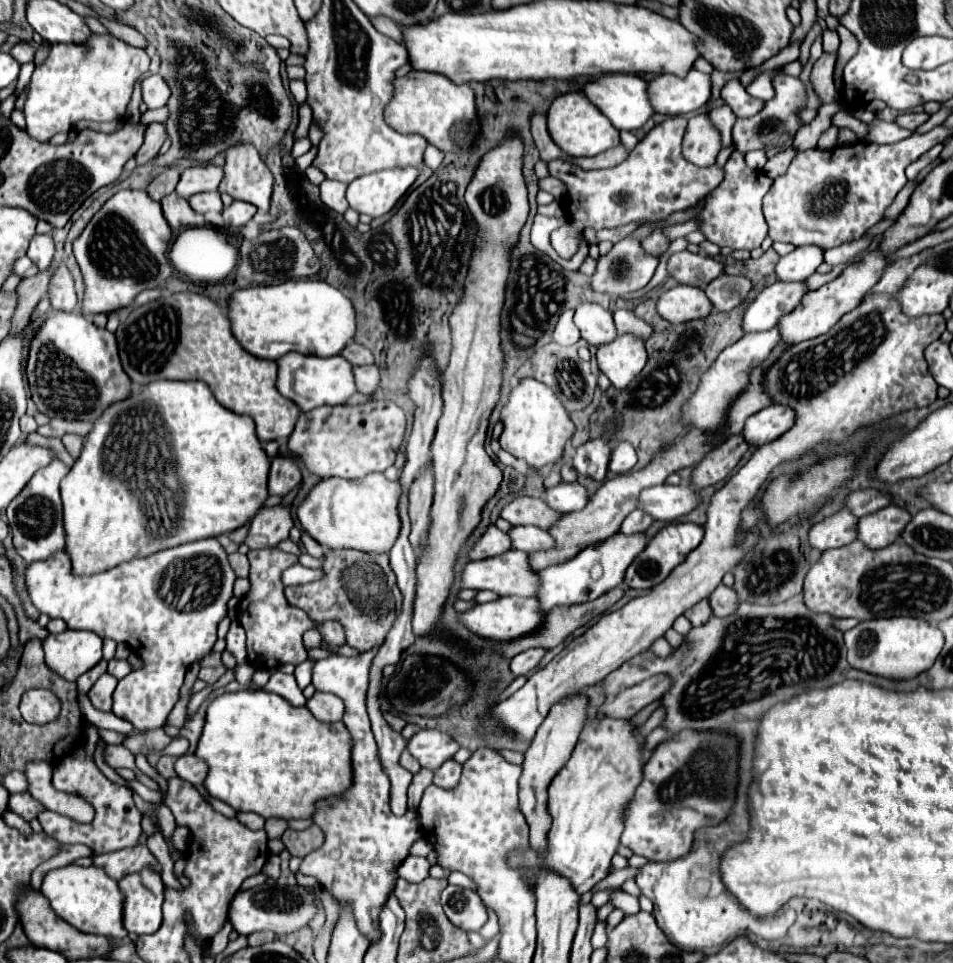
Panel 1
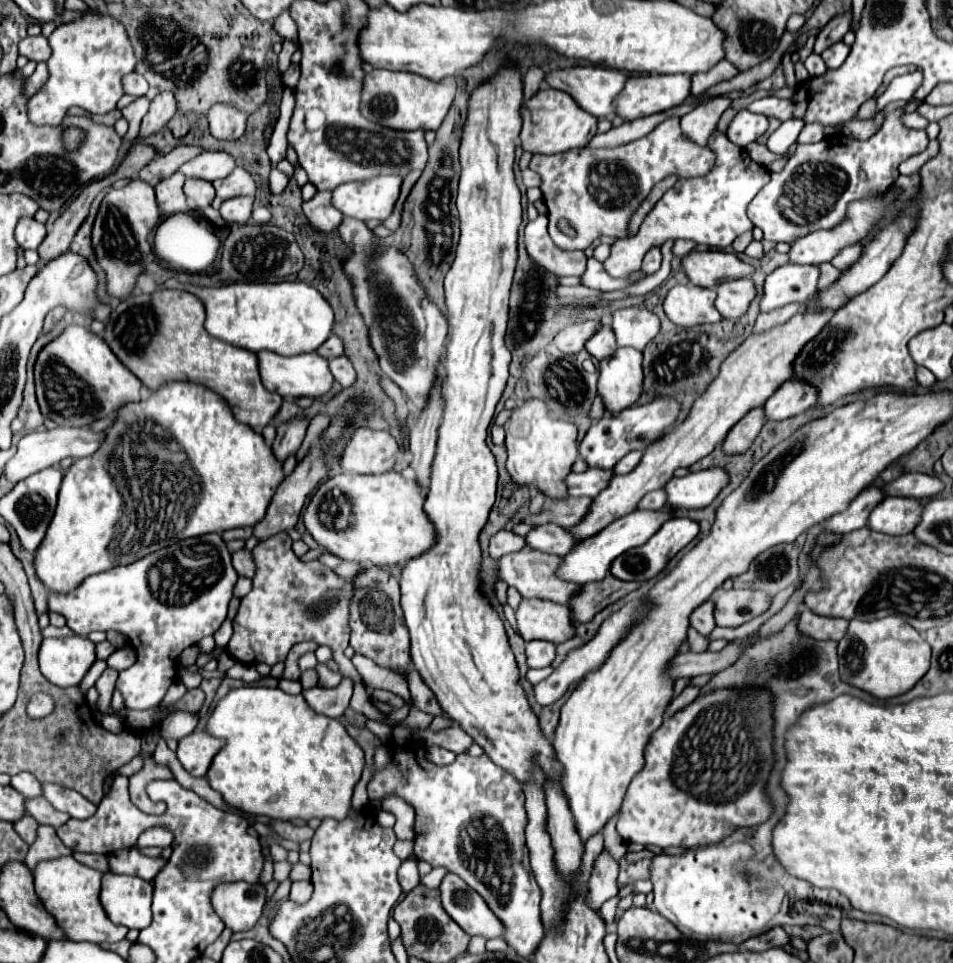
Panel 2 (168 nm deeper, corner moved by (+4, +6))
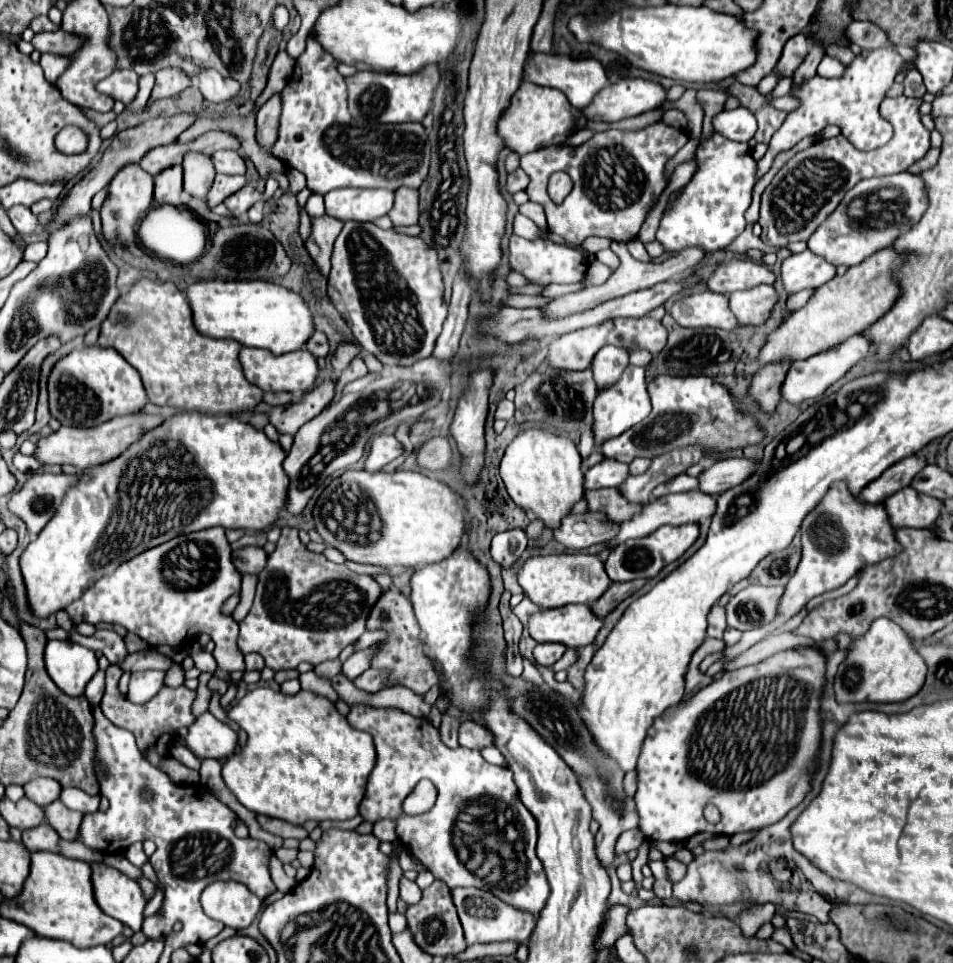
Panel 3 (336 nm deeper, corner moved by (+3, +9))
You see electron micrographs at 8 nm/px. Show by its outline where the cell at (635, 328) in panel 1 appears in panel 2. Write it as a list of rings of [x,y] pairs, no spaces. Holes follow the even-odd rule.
[[[619,308],[613,312],[613,332],[617,334],[617,346],[631,346],[643,350],[649,340],[659,332],[659,318],[647,308]]]

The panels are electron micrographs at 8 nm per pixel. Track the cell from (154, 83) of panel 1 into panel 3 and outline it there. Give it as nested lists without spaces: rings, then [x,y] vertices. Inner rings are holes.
[[[114,69],[106,79],[96,83],[96,89],[114,101],[128,105],[138,93],[138,75],[132,69]]]

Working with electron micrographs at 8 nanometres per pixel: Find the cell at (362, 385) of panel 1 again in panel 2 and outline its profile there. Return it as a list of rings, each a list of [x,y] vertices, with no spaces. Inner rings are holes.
[[[345,356],[333,358],[333,360],[329,362],[329,366],[331,366],[331,372],[335,374],[337,382],[341,382],[341,386],[349,388],[349,386],[355,384],[355,380],[357,380],[357,372],[355,372],[355,368],[353,368],[353,364],[351,364],[349,358],[345,358]]]

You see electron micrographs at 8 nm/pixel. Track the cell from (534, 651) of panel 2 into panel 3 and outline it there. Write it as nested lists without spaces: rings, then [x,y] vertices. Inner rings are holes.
[[[538,643],[534,647],[534,659],[538,665],[546,665],[552,667],[562,655],[564,655],[566,647],[564,645],[556,645],[556,643]]]

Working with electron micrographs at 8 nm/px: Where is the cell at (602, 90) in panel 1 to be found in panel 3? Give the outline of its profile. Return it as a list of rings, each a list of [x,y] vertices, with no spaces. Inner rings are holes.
[[[530,51],[530,55],[528,55],[526,67],[524,67],[524,79],[532,81],[536,85],[560,89],[568,97],[570,105],[576,109],[586,107],[592,101],[592,97],[608,83],[606,71],[604,71],[602,63],[596,59],[574,61],[566,55],[550,55],[550,53],[534,53],[534,51]]]

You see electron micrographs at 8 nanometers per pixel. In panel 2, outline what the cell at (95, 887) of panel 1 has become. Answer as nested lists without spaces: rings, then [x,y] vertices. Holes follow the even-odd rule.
[[[63,856],[57,860],[39,862],[33,876],[35,876],[37,896],[41,898],[47,912],[55,916],[55,920],[65,930],[69,940],[103,944],[103,942],[119,942],[125,938],[127,928],[113,924],[107,918],[107,914],[99,902],[101,876],[103,876],[99,870],[77,862],[73,856]]]

